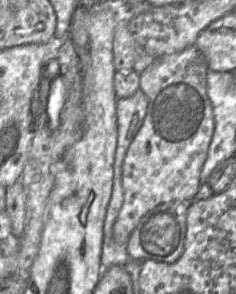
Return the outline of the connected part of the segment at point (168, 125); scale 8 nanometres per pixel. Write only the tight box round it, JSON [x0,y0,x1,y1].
[113,45,215,244]

